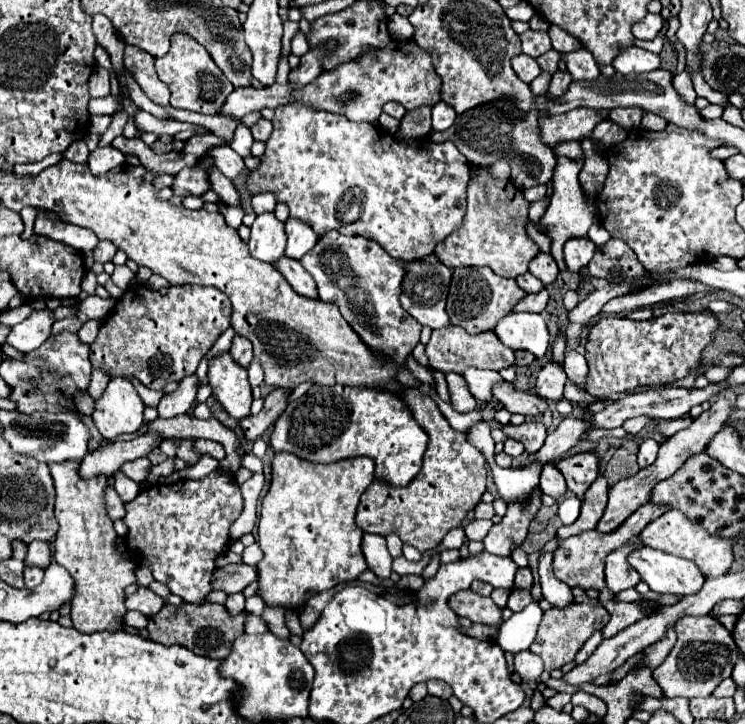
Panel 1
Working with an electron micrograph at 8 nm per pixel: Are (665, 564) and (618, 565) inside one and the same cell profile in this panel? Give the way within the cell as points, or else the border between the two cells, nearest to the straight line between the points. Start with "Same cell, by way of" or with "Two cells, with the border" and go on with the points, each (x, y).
Two cells, with the border (641, 580), (639, 572), (632, 566), (632, 564), (629, 563), (628, 558), (632, 554), (634, 554), (635, 551), (641, 550), (644, 546)

